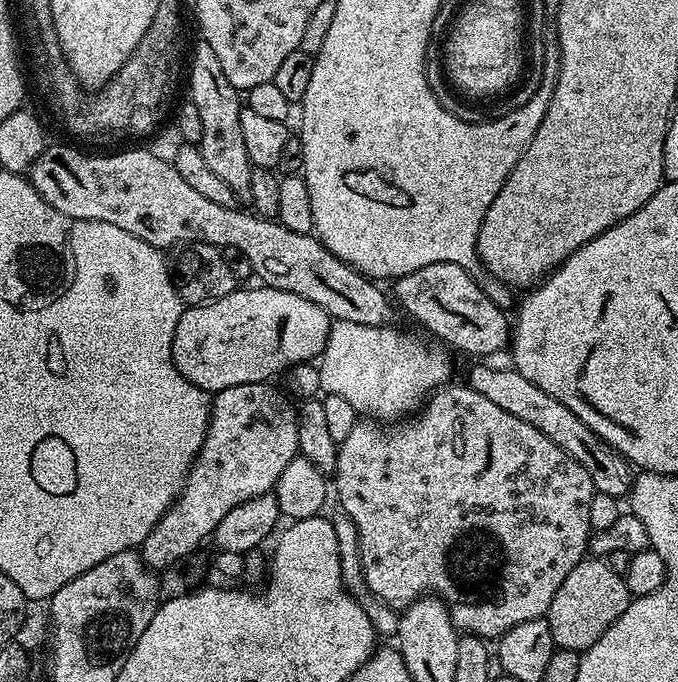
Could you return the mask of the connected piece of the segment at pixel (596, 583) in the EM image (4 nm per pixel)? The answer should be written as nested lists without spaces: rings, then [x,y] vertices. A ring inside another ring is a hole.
[[[585,558],[566,574],[554,602],[548,607],[547,621],[550,634],[557,648],[583,654],[587,648],[594,646],[604,631],[621,616],[630,602],[630,593],[623,576],[614,574],[610,566],[600,558]]]

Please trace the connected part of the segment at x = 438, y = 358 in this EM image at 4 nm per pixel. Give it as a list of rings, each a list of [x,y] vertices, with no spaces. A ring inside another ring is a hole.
[[[337,320],[330,330],[324,352],[318,358],[321,389],[327,395],[346,398],[346,402],[350,402],[350,406],[354,406],[361,417],[375,418],[380,422],[396,422],[415,413],[433,392],[445,387],[453,379],[452,364],[448,361],[447,351],[439,347],[431,348],[418,337],[392,327],[362,326],[358,322]]]

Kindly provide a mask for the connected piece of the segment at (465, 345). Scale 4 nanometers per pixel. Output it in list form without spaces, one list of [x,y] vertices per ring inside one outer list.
[[[434,262],[434,266],[422,266],[422,270],[414,270],[414,274],[399,276],[394,281],[394,300],[426,331],[433,332],[441,340],[441,345],[449,344],[444,346],[457,348],[468,356],[476,356],[472,358],[492,358],[495,352],[503,348],[505,351],[509,347],[510,320],[480,289],[479,282],[472,275],[469,269],[457,264]]]

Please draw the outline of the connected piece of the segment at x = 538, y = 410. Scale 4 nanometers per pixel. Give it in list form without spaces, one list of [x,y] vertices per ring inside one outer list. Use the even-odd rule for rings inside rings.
[[[492,362],[473,364],[476,365],[468,372],[467,387],[482,394],[482,398],[490,398],[490,402],[494,402],[494,406],[501,410],[506,410],[506,414],[514,414],[514,418],[530,422],[530,426],[546,434],[546,438],[550,438],[554,446],[566,450],[566,454],[570,454],[570,458],[574,458],[574,462],[578,462],[578,466],[582,466],[582,470],[590,474],[590,482],[595,491],[617,498],[627,497],[634,479],[628,459],[618,450],[614,450],[614,446],[607,444],[601,436],[596,436],[594,430],[590,430],[590,426],[586,426],[586,422],[582,422],[582,418],[574,414],[574,410],[562,406],[558,398],[550,398],[546,390],[538,390],[538,386],[534,386],[534,382],[528,381],[527,378],[522,378],[522,374],[517,372],[515,367],[495,368]]]

